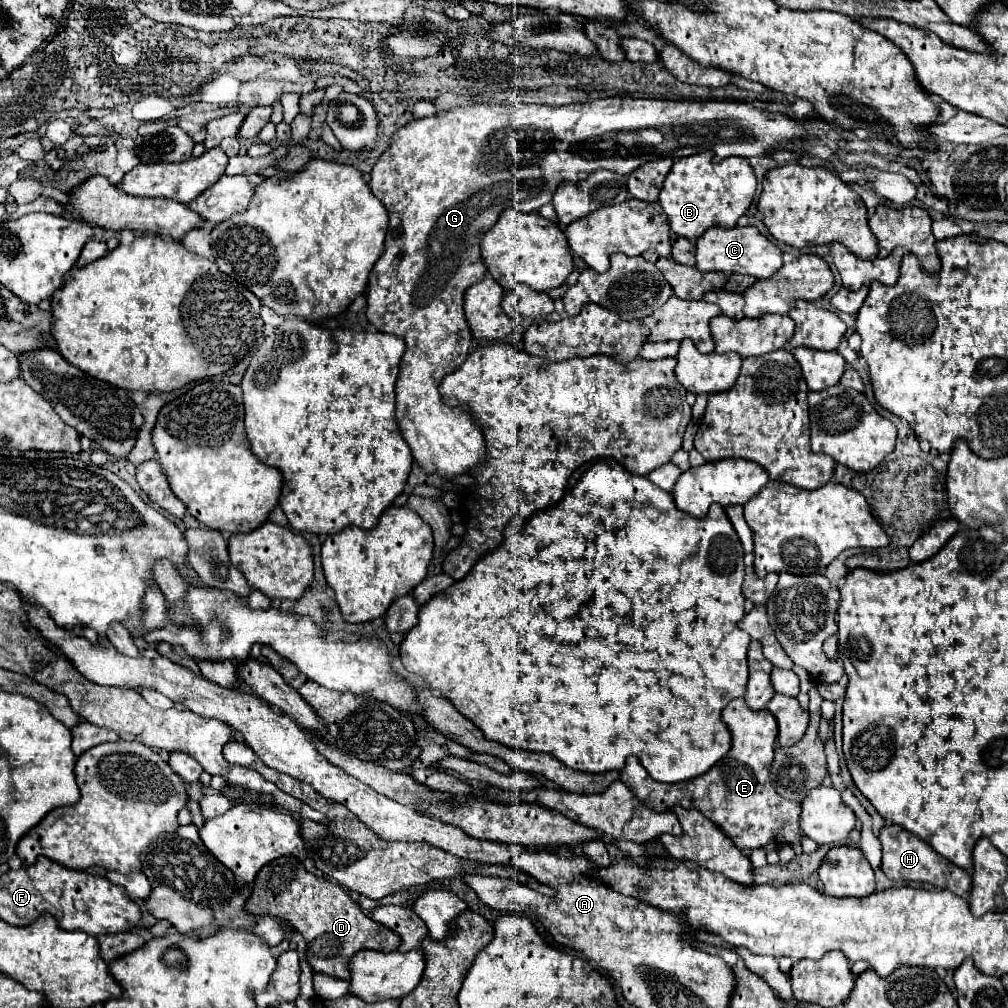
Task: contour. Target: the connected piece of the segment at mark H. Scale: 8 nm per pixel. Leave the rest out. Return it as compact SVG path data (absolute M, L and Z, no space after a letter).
M887 824L883 826L879 840L883 844L883 862L881 870L885 872L887 878L891 880L917 880L917 882L927 882L943 890L951 890L953 894L959 894L961 898L969 896L969 886L971 886L971 874L961 870L959 866L951 864L949 860L941 858L925 840L913 836L909 830L897 824Z

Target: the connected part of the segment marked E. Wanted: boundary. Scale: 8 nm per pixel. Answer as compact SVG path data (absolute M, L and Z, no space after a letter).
M737 698L731 700L723 710L723 722L729 726L733 736L731 750L703 776L685 780L681 784L659 784L647 774L637 758L627 758L619 780L629 784L629 788L641 800L649 802L653 810L667 810L679 804L683 808L695 808L703 816L713 818L713 822L721 826L721 830L733 840L739 850L763 848L769 842L801 844L801 840L805 838L799 824L801 804L779 796L769 780L769 768L773 764L779 736L775 716L767 710L753 712L743 698Z

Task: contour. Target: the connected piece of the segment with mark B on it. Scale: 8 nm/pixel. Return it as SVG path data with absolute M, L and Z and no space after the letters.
M697 152L679 158L673 164L671 172L663 182L659 204L669 220L673 234L695 240L711 226L735 228L737 218L743 216L751 206L755 190L757 180L753 176L753 168L745 158L717 158L715 154Z

